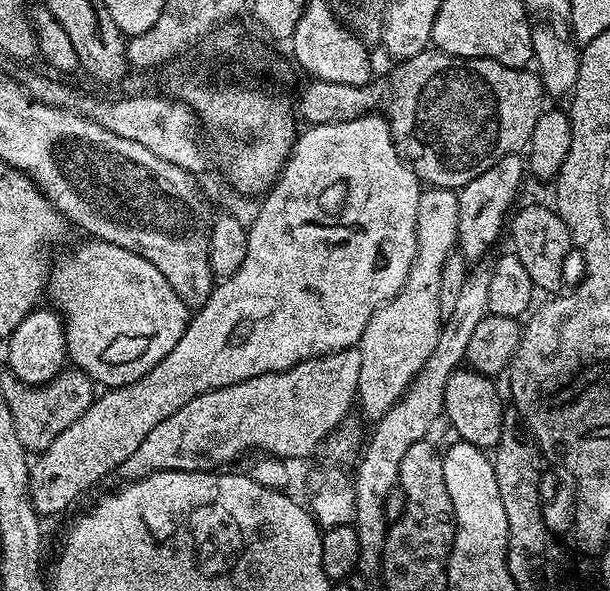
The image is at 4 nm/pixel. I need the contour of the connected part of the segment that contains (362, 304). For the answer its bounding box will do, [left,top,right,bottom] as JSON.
[31,113,421,516]

